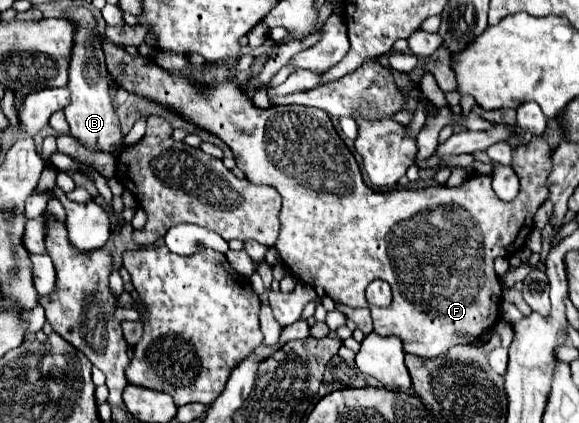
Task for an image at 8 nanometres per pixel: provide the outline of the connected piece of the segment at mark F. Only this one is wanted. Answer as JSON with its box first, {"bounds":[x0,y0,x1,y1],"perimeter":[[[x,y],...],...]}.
{"bounds":[104,39,550,359],"perimeter":[[[104,39],[104,55],[106,55],[106,65],[108,65],[108,71],[112,75],[112,79],[124,87],[126,91],[134,91],[138,95],[144,95],[144,97],[150,97],[162,105],[168,105],[176,111],[182,113],[182,117],[186,117],[188,121],[208,129],[210,133],[218,135],[234,153],[236,157],[236,165],[244,171],[246,179],[256,183],[256,185],[272,185],[274,189],[278,189],[278,193],[282,195],[282,211],[280,211],[280,237],[276,241],[276,249],[280,253],[280,257],[284,259],[286,267],[294,273],[298,273],[302,277],[304,283],[312,285],[312,287],[322,287],[326,291],[328,297],[332,297],[336,303],[342,303],[346,307],[352,307],[352,309],[360,309],[360,307],[368,307],[366,303],[366,297],[364,297],[364,291],[368,287],[368,283],[372,283],[374,279],[384,279],[390,283],[392,287],[392,305],[390,307],[372,307],[372,319],[374,319],[374,333],[378,335],[394,335],[394,337],[400,337],[402,343],[404,343],[404,351],[410,353],[410,355],[416,355],[416,357],[422,357],[422,359],[434,359],[434,357],[442,357],[446,355],[446,351],[454,345],[468,345],[470,339],[462,339],[458,333],[464,333],[464,335],[470,335],[470,337],[480,337],[482,333],[486,333],[488,329],[494,327],[494,323],[500,319],[500,301],[502,301],[502,285],[500,285],[500,279],[494,271],[494,259],[496,257],[508,257],[516,251],[520,251],[526,243],[526,237],[530,235],[530,227],[532,227],[532,217],[536,213],[536,209],[548,199],[548,185],[546,185],[546,179],[548,179],[548,173],[550,173],[550,147],[548,143],[542,139],[542,137],[534,137],[528,145],[518,145],[514,151],[512,151],[512,163],[516,167],[516,175],[520,179],[520,193],[514,201],[510,203],[504,203],[500,201],[492,187],[490,187],[490,177],[470,177],[464,185],[460,187],[426,187],[426,189],[394,189],[394,191],[388,191],[388,193],[376,193],[372,189],[368,189],[362,181],[362,175],[360,175],[360,169],[358,169],[358,163],[354,159],[354,155],[346,149],[344,141],[340,139],[340,135],[336,133],[328,113],[324,113],[322,109],[314,109],[314,107],[300,107],[300,105],[272,105],[268,109],[256,109],[252,105],[252,101],[246,97],[244,91],[240,91],[234,83],[222,83],[222,85],[216,85],[212,89],[206,89],[206,91],[200,91],[198,85],[190,83],[188,79],[180,77],[180,75],[172,75],[172,73],[166,73],[164,69],[160,69],[154,61],[146,59],[146,57],[130,57],[120,45]]]}

